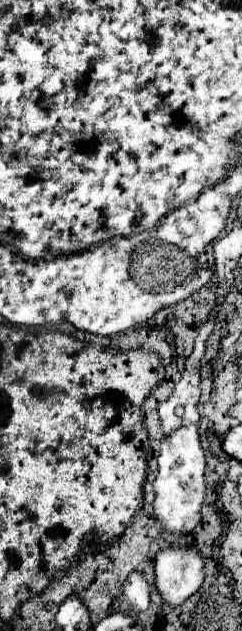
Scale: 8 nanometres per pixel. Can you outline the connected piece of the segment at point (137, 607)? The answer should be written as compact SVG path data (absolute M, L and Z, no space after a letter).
M134 571L128 575L128 579L122 585L122 597L130 605L132 613L142 613L150 605L150 585L146 583L144 575L140 571Z

